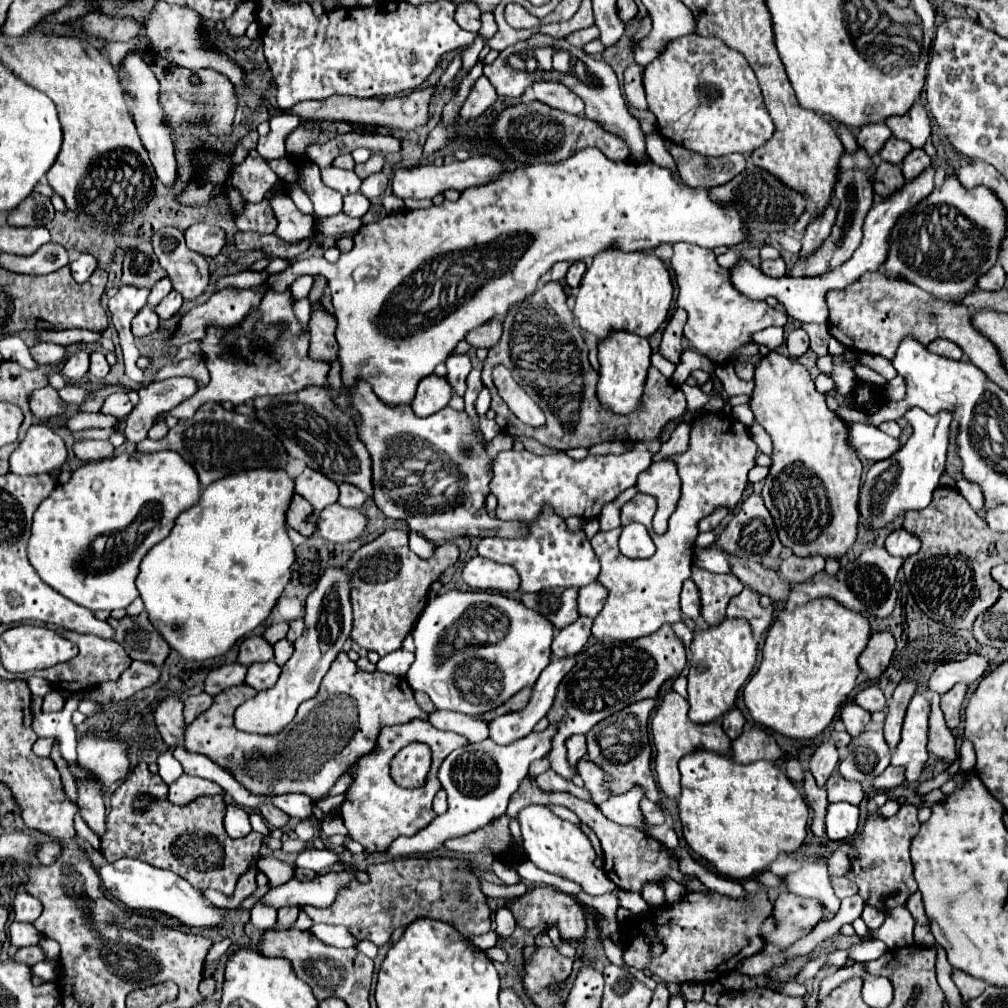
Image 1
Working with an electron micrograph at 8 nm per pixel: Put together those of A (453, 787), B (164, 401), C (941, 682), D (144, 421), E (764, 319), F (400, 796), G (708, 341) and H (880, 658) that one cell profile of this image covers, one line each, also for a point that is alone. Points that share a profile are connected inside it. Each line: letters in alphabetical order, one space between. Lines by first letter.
A
B D
C
E G
F
H

